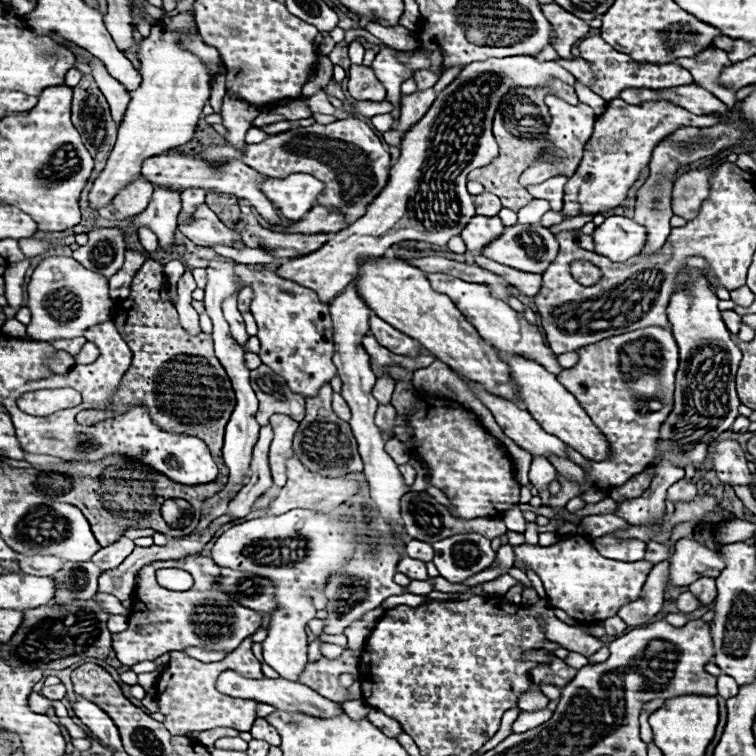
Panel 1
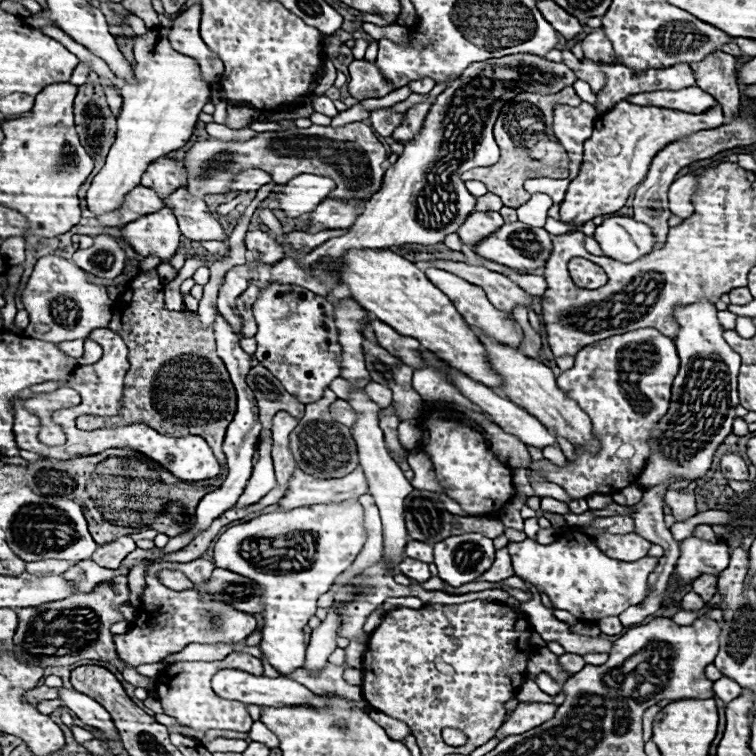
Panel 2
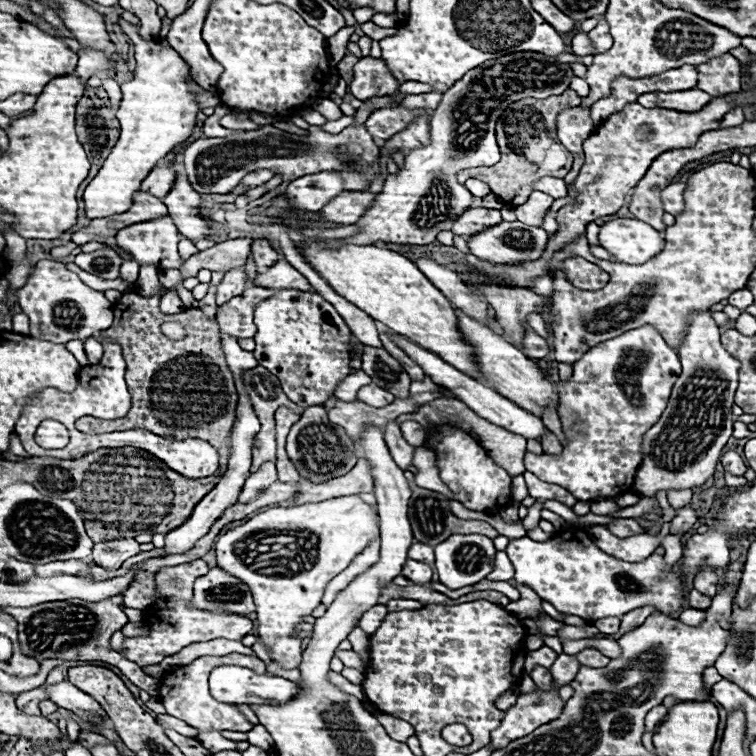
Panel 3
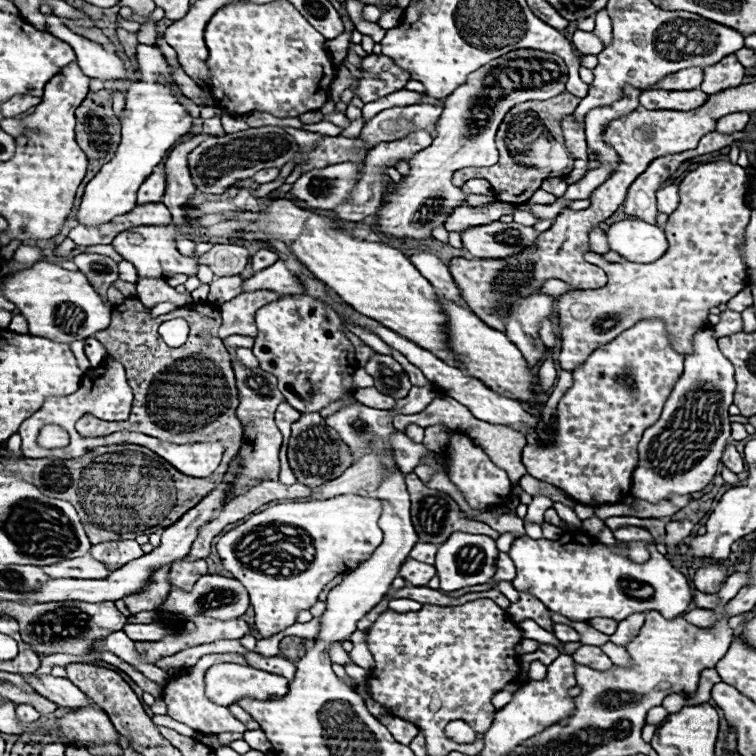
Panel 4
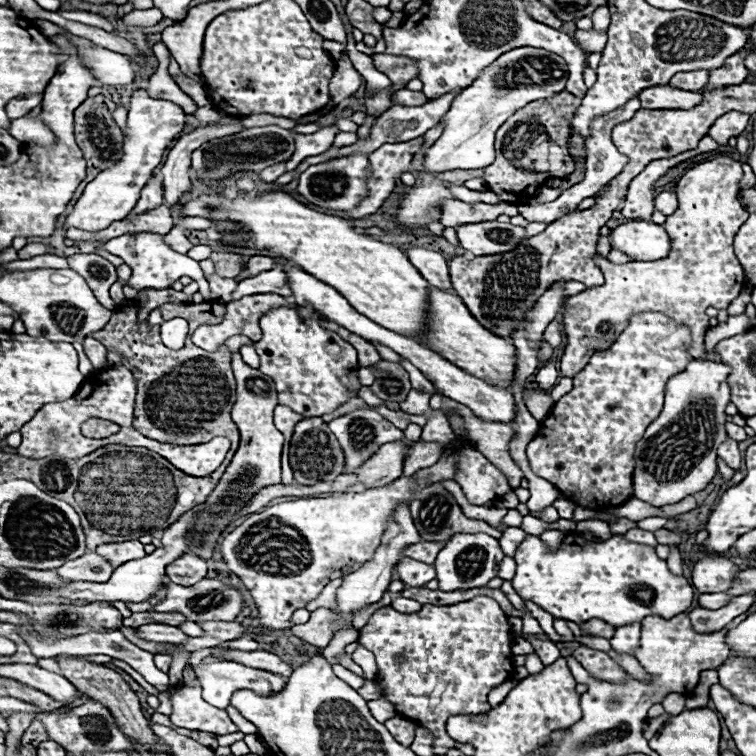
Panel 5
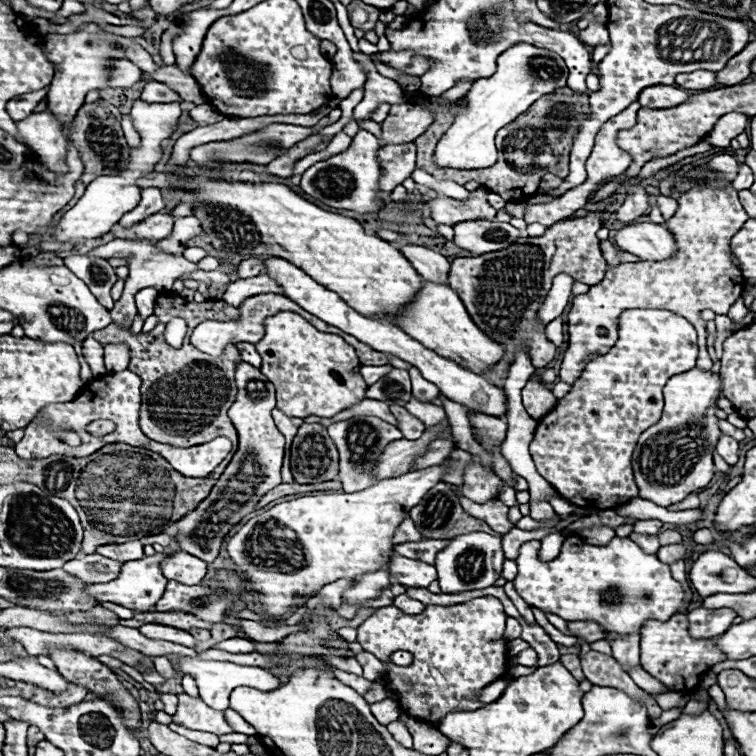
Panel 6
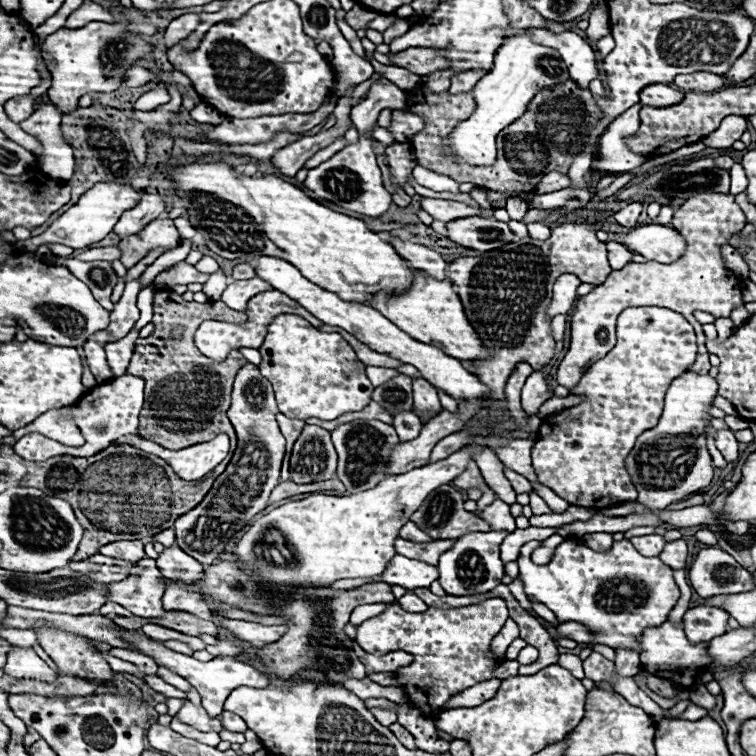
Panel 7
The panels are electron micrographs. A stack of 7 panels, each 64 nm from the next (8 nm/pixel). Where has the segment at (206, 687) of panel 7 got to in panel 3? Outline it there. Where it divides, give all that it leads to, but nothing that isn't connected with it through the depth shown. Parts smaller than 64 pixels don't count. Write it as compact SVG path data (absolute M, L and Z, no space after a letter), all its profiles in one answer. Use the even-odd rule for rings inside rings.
M218 666L210 674L210 692L216 700L222 700L226 704L286 704L300 692L300 688L296 682L280 676L256 674L240 666Z

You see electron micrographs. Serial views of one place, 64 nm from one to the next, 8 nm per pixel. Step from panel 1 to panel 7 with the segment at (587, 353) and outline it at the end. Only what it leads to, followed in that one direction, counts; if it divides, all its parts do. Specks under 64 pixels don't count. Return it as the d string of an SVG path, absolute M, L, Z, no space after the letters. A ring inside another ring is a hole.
M658 306L626 308L618 316L616 330L618 330L616 346L604 358L596 360L586 370L578 386L570 390L570 394L584 396L584 400L572 408L564 408L560 414L546 416L538 430L538 438L532 446L532 466L538 474L538 480L544 486L552 488L560 498L564 498L572 506L582 506L590 510L602 510L638 498L638 492L626 470L626 458L634 448L636 438L648 428L654 428L658 424L668 384L676 376L684 374L686 368L694 364L698 354L692 324L668 308Z

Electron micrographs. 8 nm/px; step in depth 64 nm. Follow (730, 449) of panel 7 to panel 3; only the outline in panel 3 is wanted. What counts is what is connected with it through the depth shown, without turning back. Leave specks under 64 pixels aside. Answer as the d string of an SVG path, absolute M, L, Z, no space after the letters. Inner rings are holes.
M728 450L728 452L720 458L720 462L722 462L724 470L730 472L730 474L734 474L734 476L744 476L744 472L746 472L746 464L744 464L742 456L736 454L734 450Z

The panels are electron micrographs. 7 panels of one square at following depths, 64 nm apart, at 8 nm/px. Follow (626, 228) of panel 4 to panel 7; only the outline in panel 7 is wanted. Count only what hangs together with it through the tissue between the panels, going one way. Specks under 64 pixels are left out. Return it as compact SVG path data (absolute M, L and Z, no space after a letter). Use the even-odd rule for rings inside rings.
M646 224L646 226L636 226L630 228L630 232L624 234L622 242L632 254L640 254L646 260L656 260L656 262L672 262L684 254L686 242L684 238L662 224Z

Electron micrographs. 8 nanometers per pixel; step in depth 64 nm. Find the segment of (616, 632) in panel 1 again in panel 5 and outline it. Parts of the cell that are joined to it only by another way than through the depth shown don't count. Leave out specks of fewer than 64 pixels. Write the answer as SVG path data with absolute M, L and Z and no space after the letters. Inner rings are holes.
M596 618L580 624L580 628L590 632L590 634L594 634L594 636L604 636L604 638L610 638L614 634L614 626L612 624L604 622L604 620L596 620Z

